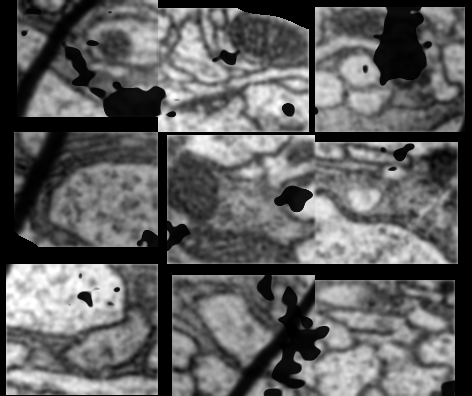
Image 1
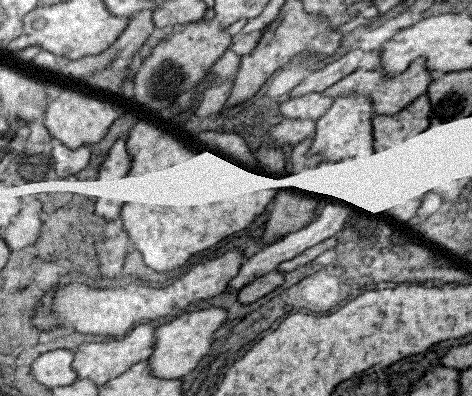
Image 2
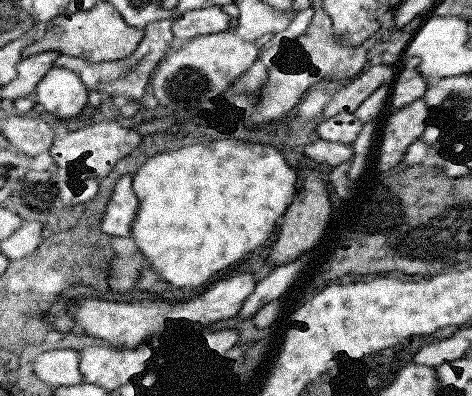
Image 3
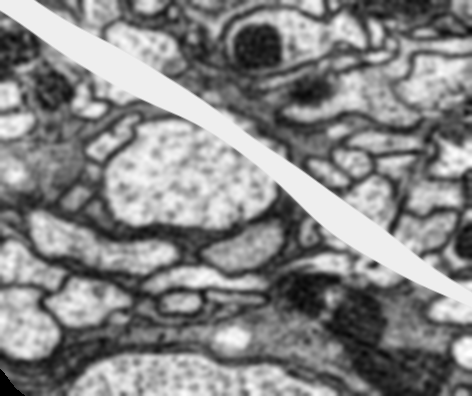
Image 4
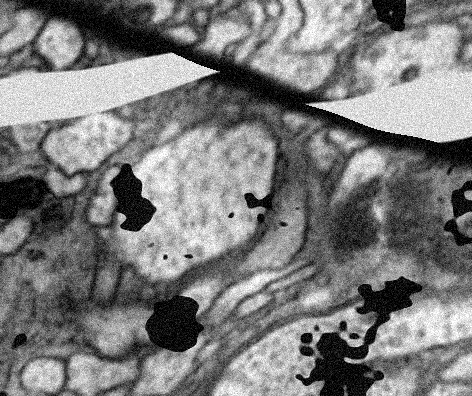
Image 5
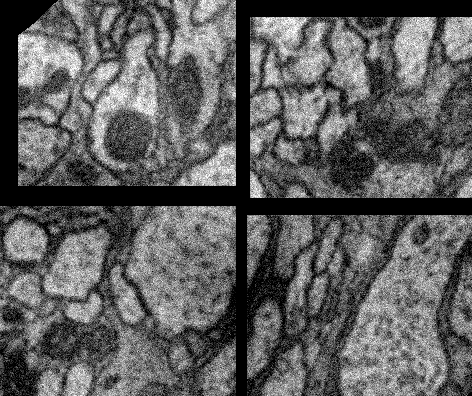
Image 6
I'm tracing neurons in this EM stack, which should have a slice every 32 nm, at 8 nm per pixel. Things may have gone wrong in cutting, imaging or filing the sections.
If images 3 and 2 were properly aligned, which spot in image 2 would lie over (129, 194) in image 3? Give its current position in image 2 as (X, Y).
(119, 158)

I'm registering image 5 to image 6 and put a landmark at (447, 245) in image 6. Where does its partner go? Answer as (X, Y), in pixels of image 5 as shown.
(380, 342)

